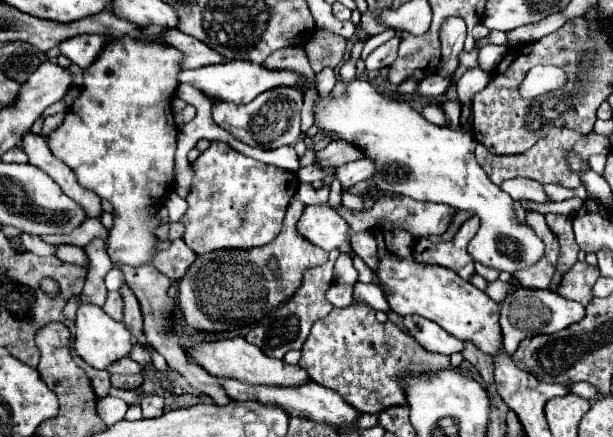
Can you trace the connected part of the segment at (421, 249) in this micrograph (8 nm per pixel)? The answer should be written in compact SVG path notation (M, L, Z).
M473 216L461 226L461 230L455 234L451 242L433 244L427 238L417 240L413 248L415 262L429 264L429 266L443 266L457 272L461 278L469 280L475 268L473 268L473 258L467 252L467 244L477 234L477 230L479 230L479 218Z

